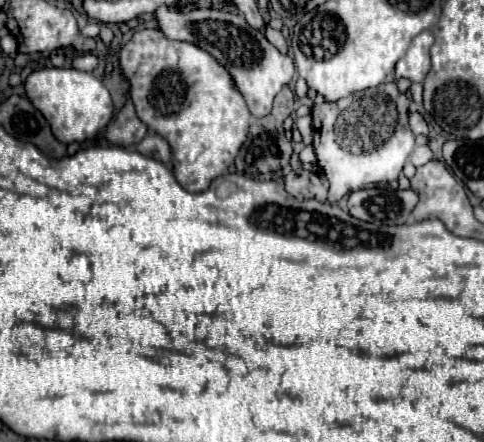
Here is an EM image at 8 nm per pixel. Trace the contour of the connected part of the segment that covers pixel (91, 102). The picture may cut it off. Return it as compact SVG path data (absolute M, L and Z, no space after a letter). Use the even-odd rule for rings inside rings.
M75 67L39 69L27 77L25 93L33 107L39 109L43 117L49 121L53 135L61 143L81 143L85 139L91 139L109 123L111 95L107 87L101 83L101 79L97 79L93 73L79 71Z

